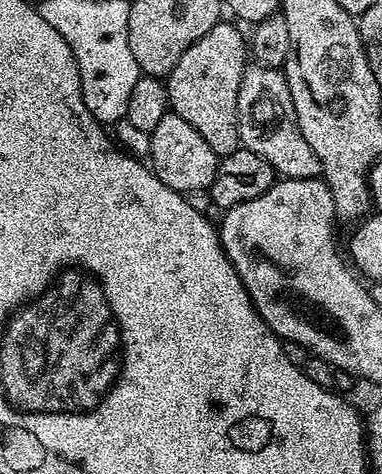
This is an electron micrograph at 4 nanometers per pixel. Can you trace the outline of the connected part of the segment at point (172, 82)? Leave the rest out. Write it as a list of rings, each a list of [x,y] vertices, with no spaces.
[[[233,21],[214,25],[187,49],[187,53],[183,53],[183,57],[179,57],[179,61],[175,61],[175,69],[171,69],[165,83],[170,112],[183,117],[218,157],[235,153],[241,147],[237,110],[239,85],[247,66],[247,39],[244,34],[241,36],[240,29]]]

